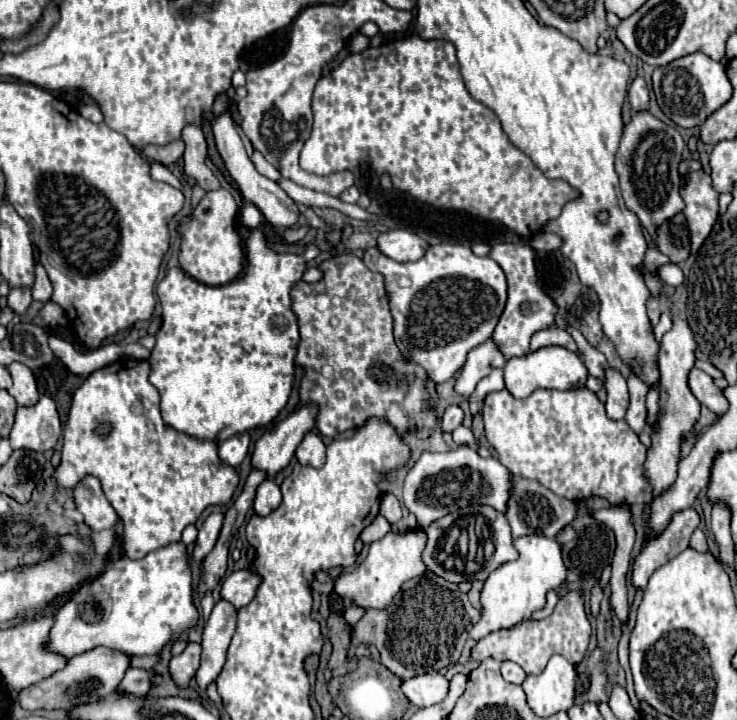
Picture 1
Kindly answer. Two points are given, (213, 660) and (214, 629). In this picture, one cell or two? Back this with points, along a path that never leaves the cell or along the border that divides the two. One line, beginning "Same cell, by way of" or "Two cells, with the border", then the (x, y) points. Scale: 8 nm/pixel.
Same cell, by way of (209, 645)

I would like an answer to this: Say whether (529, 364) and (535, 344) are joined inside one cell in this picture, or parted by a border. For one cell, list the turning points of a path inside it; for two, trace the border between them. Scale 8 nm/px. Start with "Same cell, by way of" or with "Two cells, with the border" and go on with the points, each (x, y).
Two cells, with the border (529, 352), (533, 353), (534, 351), (538, 351), (538, 349), (542, 349), (542, 347), (551, 346), (565, 347), (570, 351), (579, 352)

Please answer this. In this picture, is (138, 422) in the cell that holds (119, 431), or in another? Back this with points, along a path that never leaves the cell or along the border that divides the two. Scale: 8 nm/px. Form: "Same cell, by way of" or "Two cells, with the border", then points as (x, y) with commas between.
Same cell, by way of (124, 427)

